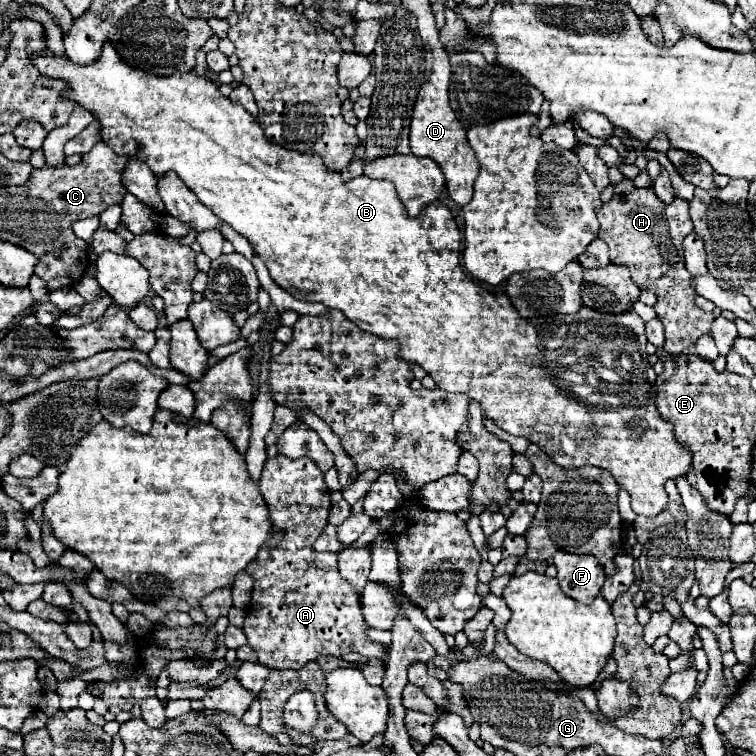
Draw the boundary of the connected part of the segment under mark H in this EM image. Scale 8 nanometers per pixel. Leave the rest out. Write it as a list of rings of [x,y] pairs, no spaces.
[[[632,189],[624,195],[612,195],[612,199],[596,213],[600,221],[598,237],[610,247],[610,261],[626,265],[632,281],[640,289],[654,291],[654,309],[666,329],[664,349],[670,355],[686,353],[700,335],[710,333],[710,323],[714,321],[712,313],[704,313],[694,305],[692,273],[684,265],[682,241],[694,229],[688,203],[674,199],[672,203],[664,205],[658,201],[652,189]]]

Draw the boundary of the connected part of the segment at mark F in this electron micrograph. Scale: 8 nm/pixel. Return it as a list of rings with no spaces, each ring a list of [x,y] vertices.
[[[556,551],[554,565],[558,569],[558,581],[566,595],[590,605],[600,595],[604,583],[604,569],[591,555],[572,555]]]

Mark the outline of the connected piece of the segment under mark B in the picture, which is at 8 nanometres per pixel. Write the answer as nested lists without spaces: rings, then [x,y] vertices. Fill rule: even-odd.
[[[110,43],[104,45],[104,51],[100,55],[100,59],[88,67],[80,67],[74,65],[68,57],[58,57],[54,55],[50,49],[42,55],[32,57],[32,63],[38,67],[38,71],[46,77],[58,77],[70,83],[70,93],[66,93],[66,97],[74,99],[76,103],[80,103],[82,107],[86,107],[88,111],[92,111],[96,115],[96,119],[102,123],[102,139],[106,145],[110,145],[118,155],[126,155],[126,157],[136,157],[142,159],[144,163],[148,163],[148,167],[154,171],[154,175],[164,175],[166,171],[174,171],[188,189],[192,189],[196,193],[196,197],[214,211],[214,215],[218,215],[222,221],[226,221],[236,233],[244,235],[254,251],[262,257],[264,265],[268,267],[272,279],[286,289],[290,295],[300,297],[300,301],[306,303],[324,303],[330,309],[340,309],[350,321],[354,321],[362,331],[368,331],[380,339],[396,339],[400,343],[400,357],[406,361],[414,361],[418,363],[426,373],[432,375],[432,379],[436,381],[436,385],[440,389],[444,389],[446,393],[464,393],[472,399],[476,399],[482,409],[484,415],[490,417],[500,429],[512,433],[512,435],[520,435],[526,437],[530,443],[540,445],[540,449],[544,449],[544,453],[548,453],[548,457],[552,457],[552,461],[556,461],[560,467],[564,469],[572,469],[572,467],[582,467],[582,465],[596,465],[602,469],[608,469],[614,479],[620,483],[620,487],[624,487],[630,495],[632,495],[632,509],[636,515],[644,515],[644,517],[654,517],[658,515],[666,505],[668,505],[668,493],[664,489],[664,483],[668,479],[676,479],[688,473],[690,469],[690,461],[692,461],[692,453],[688,453],[688,449],[684,449],[684,445],[680,445],[680,441],[676,441],[674,433],[672,433],[672,425],[668,425],[660,413],[656,413],[656,373],[652,369],[652,365],[648,363],[648,355],[646,355],[646,333],[644,333],[644,321],[634,313],[596,313],[594,309],[588,307],[580,307],[578,313],[574,315],[550,315],[550,317],[532,317],[532,321],[524,321],[524,317],[520,317],[520,313],[516,313],[516,309],[512,309],[512,301],[506,293],[488,289],[480,283],[474,283],[474,279],[470,279],[470,275],[466,273],[466,269],[461,265],[461,250],[462,250],[462,236],[458,231],[458,225],[452,217],[452,213],[448,211],[446,205],[442,205],[440,201],[428,205],[418,217],[406,217],[404,207],[400,205],[400,199],[396,197],[394,185],[390,181],[376,181],[370,179],[366,175],[360,175],[356,179],[350,181],[342,181],[338,171],[330,171],[324,167],[322,159],[318,155],[308,155],[308,153],[296,153],[296,151],[288,151],[280,145],[270,143],[264,137],[264,131],[260,127],[260,123],[246,113],[244,107],[240,105],[232,105],[228,97],[224,97],[218,87],[206,79],[206,77],[198,77],[194,73],[174,73],[170,77],[154,77],[148,75],[140,69],[132,69],[128,67],[118,53],[114,51],[114,47]],[[568,337],[576,337],[574,341],[574,349],[572,343],[568,345]],[[564,353],[576,353],[576,357],[564,357],[564,361],[560,361],[560,371],[556,371],[556,357],[564,355]],[[590,363],[600,363],[602,367],[610,369],[616,373],[618,381],[606,381],[602,377],[598,377],[598,373],[594,371],[594,367]],[[632,365],[638,367],[638,373],[632,373]]]

